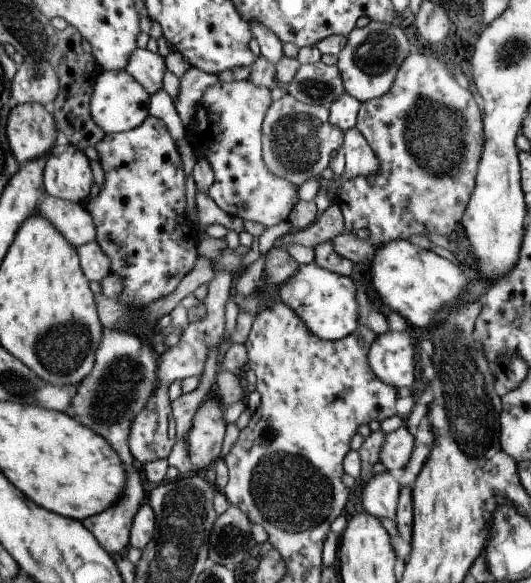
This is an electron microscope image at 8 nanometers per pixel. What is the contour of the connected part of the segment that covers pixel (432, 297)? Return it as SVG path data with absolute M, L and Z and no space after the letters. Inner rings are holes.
M407 239L379 245L368 265L377 298L413 328L427 326L439 308L459 302L460 294L465 290L465 278L457 267L431 250L409 243Z

